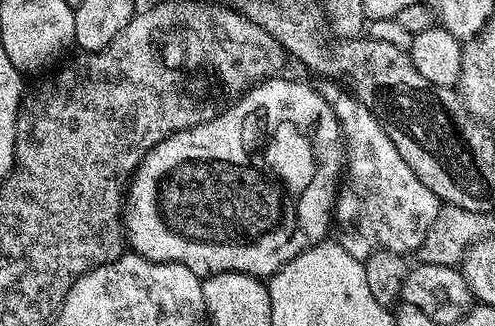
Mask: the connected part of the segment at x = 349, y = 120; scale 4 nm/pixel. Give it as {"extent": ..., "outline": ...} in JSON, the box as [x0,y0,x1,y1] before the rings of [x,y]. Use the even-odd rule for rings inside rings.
{"extent":[324,84,440,262],"outline":[[[334,84],[324,89],[324,97],[334,111],[345,141],[345,183],[337,191],[332,213],[335,227],[340,230],[336,235],[338,246],[356,262],[364,262],[378,247],[411,253],[408,232],[422,232],[422,226],[430,226],[439,214],[440,201],[402,159],[366,100],[357,100]]]}

